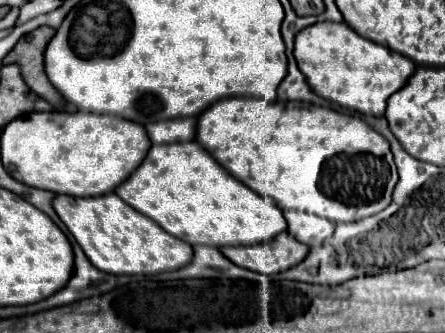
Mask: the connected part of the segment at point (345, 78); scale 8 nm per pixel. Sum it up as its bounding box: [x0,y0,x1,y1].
[293,22,415,116]

